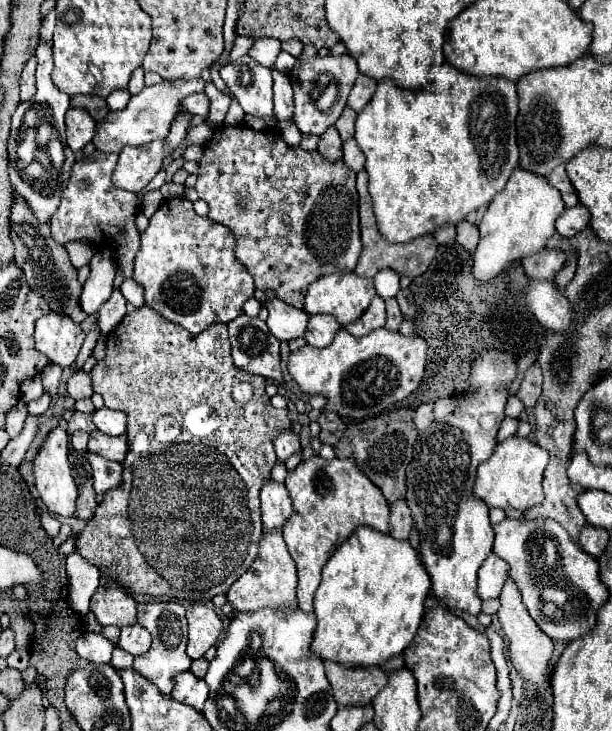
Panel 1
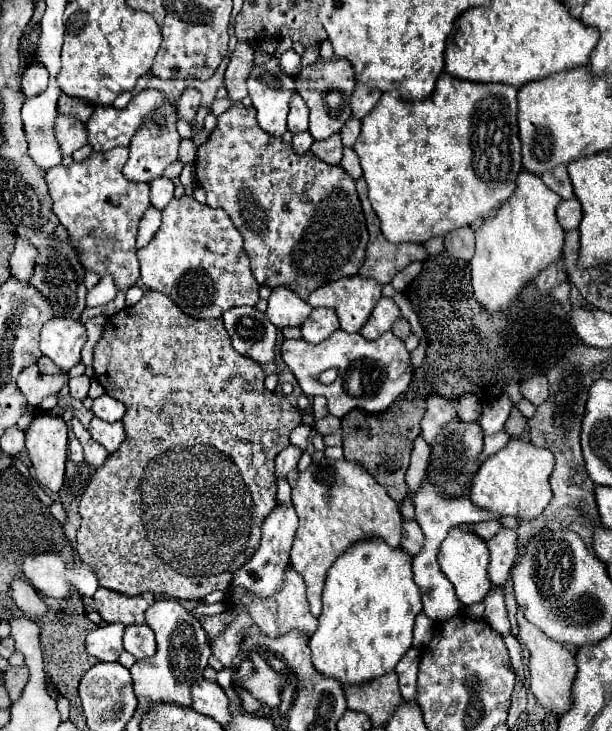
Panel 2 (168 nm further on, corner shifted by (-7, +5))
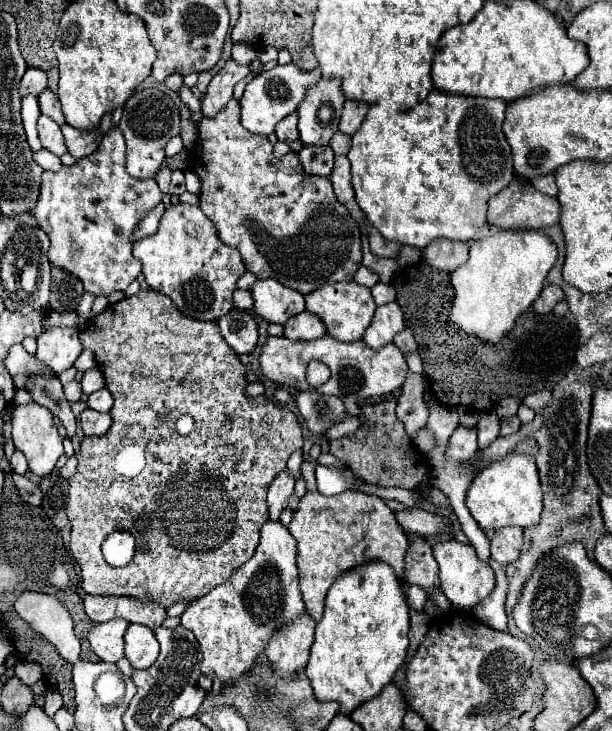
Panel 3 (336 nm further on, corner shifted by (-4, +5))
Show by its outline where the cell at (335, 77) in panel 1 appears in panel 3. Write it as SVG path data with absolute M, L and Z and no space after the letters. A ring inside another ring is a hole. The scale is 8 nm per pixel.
M321 77L321 81L311 85L301 101L301 107L297 107L301 143L303 145L327 145L339 127L343 103L345 103L345 95L341 93L341 79L339 77L333 77L333 79Z

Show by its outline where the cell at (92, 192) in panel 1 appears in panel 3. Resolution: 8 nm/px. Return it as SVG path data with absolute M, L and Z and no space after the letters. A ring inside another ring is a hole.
M113 127L101 141L97 153L77 159L75 165L61 167L57 173L43 171L41 175L41 195L31 215L39 221L41 229L51 239L49 261L51 265L63 267L81 279L85 291L93 295L109 295L111 291L125 291L131 281L141 273L141 263L131 255L131 233L135 231L139 219L151 211L163 193L155 179L133 179L125 171L125 139L117 127Z

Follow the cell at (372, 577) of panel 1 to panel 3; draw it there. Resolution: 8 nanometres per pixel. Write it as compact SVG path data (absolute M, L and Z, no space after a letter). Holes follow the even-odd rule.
M373 559L337 577L327 591L325 613L317 623L311 657L305 667L315 697L341 703L339 713L347 715L363 701L375 697L391 683L407 657L407 631L409 607L403 581L387 563Z

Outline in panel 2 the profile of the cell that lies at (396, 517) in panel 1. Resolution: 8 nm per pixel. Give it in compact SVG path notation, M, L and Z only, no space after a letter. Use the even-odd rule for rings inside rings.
M404 521L404 533L402 533L402 549L408 551L412 557L420 553L424 543L424 533L414 521Z

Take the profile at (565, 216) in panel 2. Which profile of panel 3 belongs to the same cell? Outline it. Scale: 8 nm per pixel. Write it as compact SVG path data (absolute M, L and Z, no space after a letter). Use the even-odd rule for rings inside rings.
M517 179L489 201L489 211L487 211L487 221L491 225L497 225L499 229L523 229L523 227L543 229L559 225L559 219L561 219L561 205L557 197L541 195L529 185L519 185Z

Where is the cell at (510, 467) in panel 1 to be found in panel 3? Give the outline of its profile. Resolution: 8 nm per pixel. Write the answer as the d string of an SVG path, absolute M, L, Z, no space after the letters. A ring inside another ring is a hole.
M509 453L501 461L485 465L473 479L465 505L481 529L501 529L509 525L531 527L539 521L543 509L541 479L535 459L523 453Z

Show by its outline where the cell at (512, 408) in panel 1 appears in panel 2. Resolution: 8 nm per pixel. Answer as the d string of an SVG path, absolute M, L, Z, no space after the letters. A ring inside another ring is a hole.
M500 395L492 405L484 405L482 409L482 417L480 417L480 427L484 431L484 435L492 435L504 429L504 423L510 415L512 409L512 401L508 399L508 395Z

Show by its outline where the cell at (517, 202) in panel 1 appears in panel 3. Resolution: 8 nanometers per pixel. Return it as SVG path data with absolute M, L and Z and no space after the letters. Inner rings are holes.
M505 229L491 237L473 241L469 251L469 261L451 273L455 297L453 297L449 321L459 329L463 329L467 335L479 337L487 343L501 341L503 335L513 327L515 319L533 305L555 261L557 261L557 247L551 241L551 237L541 233L539 229Z

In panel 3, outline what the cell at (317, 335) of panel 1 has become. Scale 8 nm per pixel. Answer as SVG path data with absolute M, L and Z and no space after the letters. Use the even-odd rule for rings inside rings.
M303 311L301 315L285 323L285 337L289 337L291 341L311 341L323 337L325 333L327 333L325 323L309 311Z

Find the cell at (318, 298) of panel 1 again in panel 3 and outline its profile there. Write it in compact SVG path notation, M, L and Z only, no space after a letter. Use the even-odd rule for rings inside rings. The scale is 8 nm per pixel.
M341 281L341 283L327 283L315 289L313 293L305 295L305 307L323 319L329 335L341 341L355 341L363 337L377 305L373 301L369 287L363 287L355 281Z

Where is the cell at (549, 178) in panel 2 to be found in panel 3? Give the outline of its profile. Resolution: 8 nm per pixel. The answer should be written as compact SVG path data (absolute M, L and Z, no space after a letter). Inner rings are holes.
M553 173L543 175L543 177L537 177L537 179L533 181L533 187L535 187L537 191L541 191L543 195L551 195L551 197L557 197L557 193L559 193Z

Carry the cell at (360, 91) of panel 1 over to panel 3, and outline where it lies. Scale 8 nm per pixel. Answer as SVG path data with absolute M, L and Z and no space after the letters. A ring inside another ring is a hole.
M355 99L345 101L345 109L343 109L343 115L341 115L339 129L343 133L347 133L347 135L353 135L359 129L359 125L361 125L367 109L369 109L367 103L361 103L361 101L355 101Z

